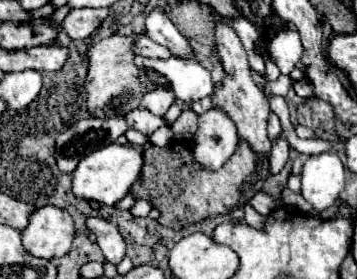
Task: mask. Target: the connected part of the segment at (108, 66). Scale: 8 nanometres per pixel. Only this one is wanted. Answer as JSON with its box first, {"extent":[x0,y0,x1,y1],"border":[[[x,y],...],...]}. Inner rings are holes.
{"extent":[85,33,167,119],"border":[[[135,33],[131,35],[111,35],[101,39],[99,43],[91,45],[87,51],[89,71],[85,77],[85,91],[87,91],[87,111],[91,117],[109,119],[109,117],[125,117],[129,111],[137,109],[145,91],[155,89],[159,83],[167,83],[163,75],[153,75],[147,81],[141,81],[139,65],[133,63],[131,45],[137,39]]]}

